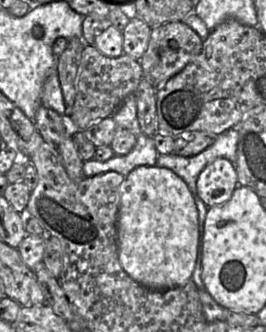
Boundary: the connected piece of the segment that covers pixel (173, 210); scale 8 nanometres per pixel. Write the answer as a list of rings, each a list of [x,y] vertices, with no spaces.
[[[139,166],[125,177],[117,219],[119,261],[139,284],[154,290],[185,285],[191,280],[199,241],[198,210],[186,182],[172,170]]]

